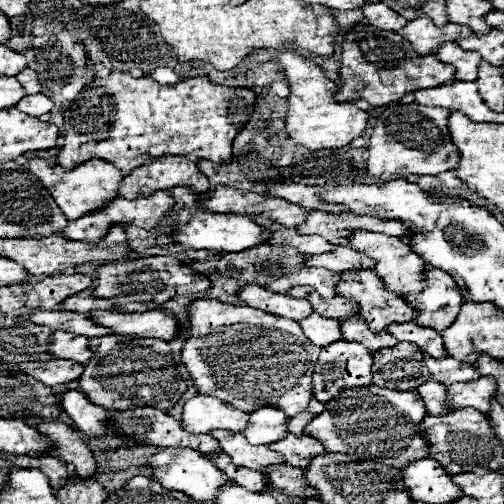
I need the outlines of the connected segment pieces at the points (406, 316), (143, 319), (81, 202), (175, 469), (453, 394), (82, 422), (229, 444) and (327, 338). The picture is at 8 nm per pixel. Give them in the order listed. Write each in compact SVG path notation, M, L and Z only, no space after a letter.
M348 270L340 274L340 282L336 284L336 292L346 298L354 298L360 306L360 316L368 322L368 328L372 332L382 332L386 330L388 324L392 322L410 322L416 318L416 312L406 304L406 300L398 294L392 294L384 288L384 282L372 272L372 270Z
M160 308L148 310L142 314L122 314L114 310L96 310L92 312L92 322L112 330L112 334L132 336L132 338L160 338L170 340L176 334L178 322L170 312Z
M30 158L28 160L28 168L32 174L36 174L36 178L42 182L42 186L52 194L54 202L60 206L60 210L64 212L64 216L68 220L76 220L100 206L104 206L108 200L112 200L118 190L118 182L122 180L122 172L112 166L110 162L104 162L100 158L92 158L84 164L78 164L72 170L62 172L56 166L50 166L46 160L42 158Z
M158 448L156 454L148 458L148 466L152 476L166 488L166 490L180 490L198 502L214 500L214 494L220 486L228 482L226 474L222 474L208 458L192 448Z
M480 376L478 380L472 382L454 382L454 386L448 386L446 392L446 404L456 410L456 408L474 408L480 412L490 410L490 398L496 392L496 380L490 376Z
M66 390L60 394L60 406L66 410L66 414L74 420L76 428L82 430L88 436L102 436L106 432L108 422L108 410L102 406L92 404L84 392L80 390Z
M214 430L212 436L220 442L220 450L232 458L232 464L250 470L264 470L272 464L282 464L284 456L272 452L268 446L252 446L240 432Z
M312 312L308 318L300 320L300 328L306 334L306 338L316 346L328 346L342 338L340 322L332 320L332 318L324 318L316 312Z

